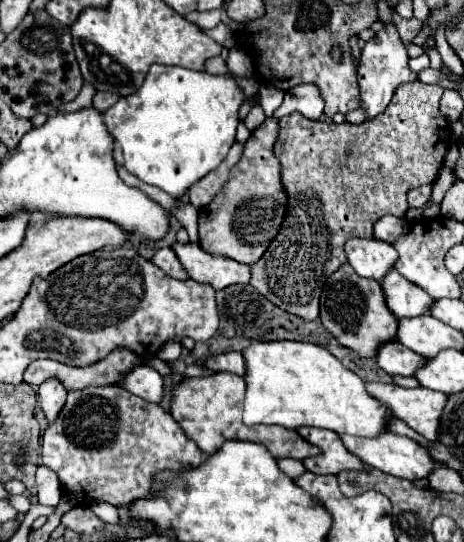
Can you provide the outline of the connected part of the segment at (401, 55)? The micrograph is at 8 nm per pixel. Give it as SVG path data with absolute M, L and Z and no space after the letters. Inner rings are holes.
M386 23L386 29L380 31L374 39L370 39L362 51L360 57L360 69L358 69L358 85L360 85L360 109L366 113L366 121L378 117L388 107L394 89L400 83L416 81L416 73L408 69L408 53L404 43L398 37L398 31L394 25Z

